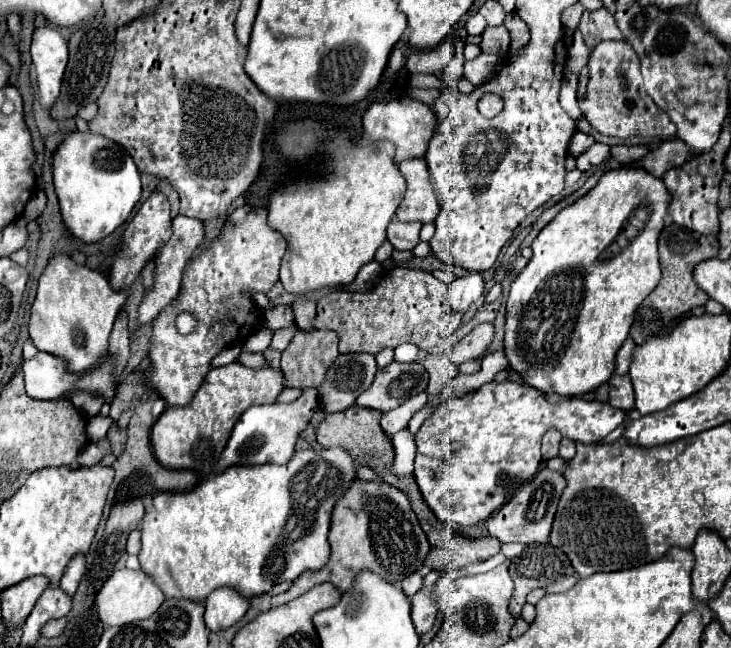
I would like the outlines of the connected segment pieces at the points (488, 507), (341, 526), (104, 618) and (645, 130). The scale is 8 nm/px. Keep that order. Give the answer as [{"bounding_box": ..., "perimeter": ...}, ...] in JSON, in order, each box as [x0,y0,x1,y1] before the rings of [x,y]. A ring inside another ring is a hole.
[{"bounding_box":[414,380,626,526],"perimeter":[[[506,380],[506,382],[490,382],[482,388],[464,394],[462,398],[448,400],[436,412],[420,426],[416,432],[416,468],[414,478],[418,482],[418,488],[430,506],[430,510],[444,522],[456,524],[456,526],[472,526],[486,518],[490,518],[510,494],[510,488],[502,484],[500,476],[506,474],[512,484],[522,484],[534,478],[540,466],[540,442],[548,428],[558,428],[572,440],[580,440],[584,444],[600,442],[606,438],[616,426],[620,426],[626,420],[626,412],[620,408],[614,408],[610,404],[592,400],[580,400],[570,398],[564,402],[548,402],[544,394],[530,386],[522,386],[518,382]]]},{"bounding_box":[270,480,430,606],"perimeter":[[[354,480],[350,490],[342,494],[342,500],[334,504],[328,540],[332,554],[326,568],[304,572],[302,576],[298,576],[298,580],[292,582],[292,588],[270,598],[272,606],[290,602],[322,582],[332,582],[340,592],[346,592],[348,588],[352,588],[356,574],[364,568],[380,574],[392,584],[398,584],[404,574],[412,574],[422,566],[430,550],[426,534],[422,532],[408,498],[398,488],[386,482]]]},{"bounding_box":[94,568,164,626],"perimeter":[[[122,568],[122,570],[112,572],[110,578],[100,588],[100,592],[96,594],[94,612],[98,614],[98,618],[104,626],[124,626],[134,620],[150,618],[160,608],[162,602],[164,602],[162,590],[142,570]]]},{"bounding_box":[580,42,674,138],"perimeter":[[[600,42],[588,60],[588,90],[580,102],[582,114],[588,118],[592,128],[600,134],[630,138],[630,136],[658,136],[674,138],[674,122],[662,112],[654,100],[642,88],[640,62],[630,44],[622,42]]]}]

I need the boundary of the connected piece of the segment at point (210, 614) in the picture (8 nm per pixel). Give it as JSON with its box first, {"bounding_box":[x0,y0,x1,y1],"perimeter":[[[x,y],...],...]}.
{"bounding_box":[206,588,248,632],"perimeter":[[[218,588],[218,592],[210,592],[206,598],[206,628],[212,632],[220,632],[236,624],[248,610],[248,600],[238,596],[238,592],[230,592],[230,588]]]}

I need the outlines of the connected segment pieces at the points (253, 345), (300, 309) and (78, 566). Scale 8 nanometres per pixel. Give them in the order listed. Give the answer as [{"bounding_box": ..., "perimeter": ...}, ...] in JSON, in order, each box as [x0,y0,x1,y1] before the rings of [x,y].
[{"bounding_box":[244,326,272,352],"perimeter":[[[262,326],[252,336],[246,338],[244,350],[246,352],[264,352],[270,346],[270,340],[272,340],[272,330],[268,330],[268,328]]]},{"bounding_box":[292,298,316,330],"perimeter":[[[298,298],[292,302],[294,310],[294,322],[300,330],[312,330],[312,318],[316,316],[316,302],[308,298]]]},{"bounding_box":[60,556,86,596],"perimeter":[[[74,556],[62,576],[62,582],[60,582],[60,588],[68,594],[68,596],[74,596],[76,588],[78,588],[78,582],[84,574],[84,568],[86,568],[86,556]]]}]

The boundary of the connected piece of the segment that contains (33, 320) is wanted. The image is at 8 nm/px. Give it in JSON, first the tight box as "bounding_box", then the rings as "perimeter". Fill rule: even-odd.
{"bounding_box":[30,254,128,372],"perimeter":[[[66,254],[54,256],[38,280],[38,292],[30,308],[30,338],[38,350],[64,358],[70,372],[84,372],[108,352],[108,338],[116,314],[126,300],[128,292],[114,292],[100,272],[76,264]]]}

